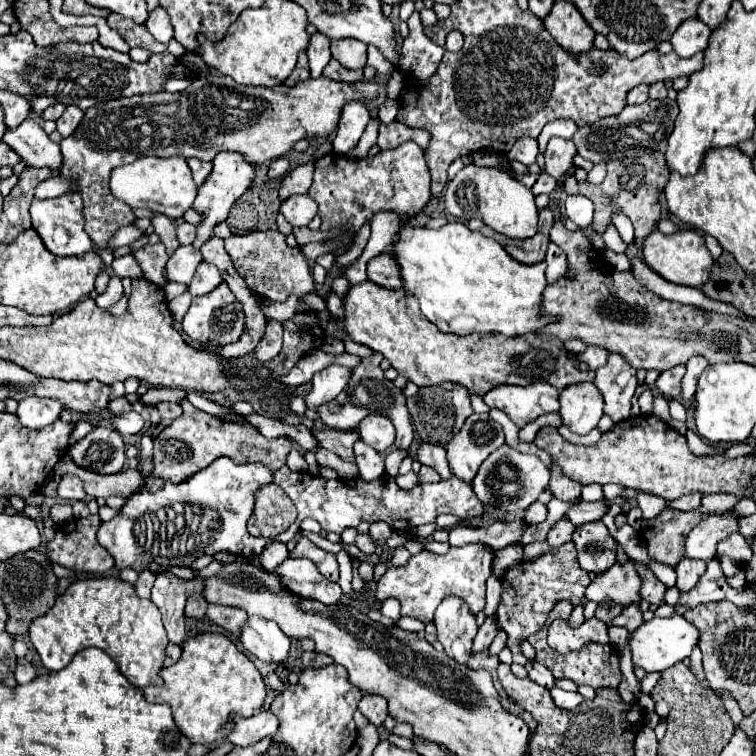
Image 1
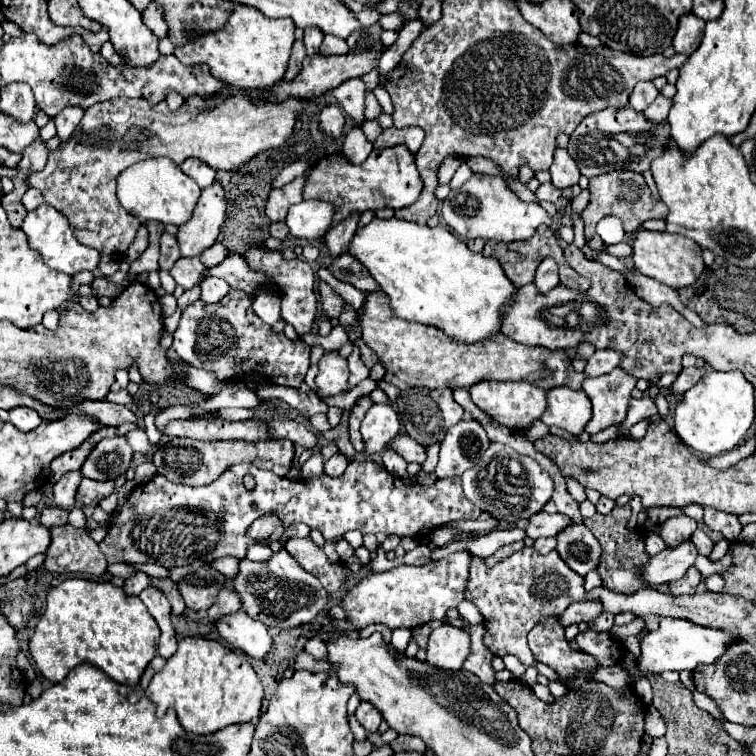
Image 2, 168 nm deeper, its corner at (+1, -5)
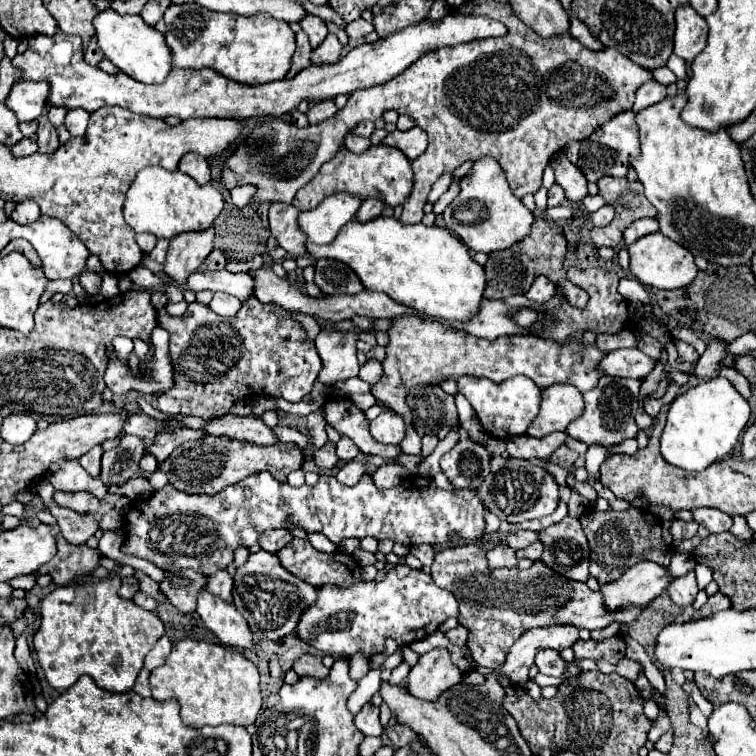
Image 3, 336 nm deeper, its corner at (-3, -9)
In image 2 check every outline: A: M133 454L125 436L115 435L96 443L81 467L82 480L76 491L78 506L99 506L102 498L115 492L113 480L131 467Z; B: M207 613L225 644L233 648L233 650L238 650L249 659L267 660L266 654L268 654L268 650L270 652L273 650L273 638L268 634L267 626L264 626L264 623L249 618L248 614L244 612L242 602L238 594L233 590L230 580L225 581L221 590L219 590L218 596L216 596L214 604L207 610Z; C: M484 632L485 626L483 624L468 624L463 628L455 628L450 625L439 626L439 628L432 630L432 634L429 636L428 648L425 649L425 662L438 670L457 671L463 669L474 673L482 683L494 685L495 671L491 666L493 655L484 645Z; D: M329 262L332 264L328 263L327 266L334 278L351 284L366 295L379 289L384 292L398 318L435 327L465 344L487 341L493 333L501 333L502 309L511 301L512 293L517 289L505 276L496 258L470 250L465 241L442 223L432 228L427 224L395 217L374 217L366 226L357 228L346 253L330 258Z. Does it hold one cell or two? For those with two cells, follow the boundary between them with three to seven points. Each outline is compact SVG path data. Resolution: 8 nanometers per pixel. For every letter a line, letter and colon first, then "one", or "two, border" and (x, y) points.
A: two, border (82, 477), (97, 480), (112, 481)
B: two, border (241, 609), (218, 617), (212, 622)
C: two, border (465, 627), (464, 629), (469, 636), (469, 651), (463, 662), (463, 668)
D: two, border (346, 253), (352, 255), (364, 267), (379, 288)

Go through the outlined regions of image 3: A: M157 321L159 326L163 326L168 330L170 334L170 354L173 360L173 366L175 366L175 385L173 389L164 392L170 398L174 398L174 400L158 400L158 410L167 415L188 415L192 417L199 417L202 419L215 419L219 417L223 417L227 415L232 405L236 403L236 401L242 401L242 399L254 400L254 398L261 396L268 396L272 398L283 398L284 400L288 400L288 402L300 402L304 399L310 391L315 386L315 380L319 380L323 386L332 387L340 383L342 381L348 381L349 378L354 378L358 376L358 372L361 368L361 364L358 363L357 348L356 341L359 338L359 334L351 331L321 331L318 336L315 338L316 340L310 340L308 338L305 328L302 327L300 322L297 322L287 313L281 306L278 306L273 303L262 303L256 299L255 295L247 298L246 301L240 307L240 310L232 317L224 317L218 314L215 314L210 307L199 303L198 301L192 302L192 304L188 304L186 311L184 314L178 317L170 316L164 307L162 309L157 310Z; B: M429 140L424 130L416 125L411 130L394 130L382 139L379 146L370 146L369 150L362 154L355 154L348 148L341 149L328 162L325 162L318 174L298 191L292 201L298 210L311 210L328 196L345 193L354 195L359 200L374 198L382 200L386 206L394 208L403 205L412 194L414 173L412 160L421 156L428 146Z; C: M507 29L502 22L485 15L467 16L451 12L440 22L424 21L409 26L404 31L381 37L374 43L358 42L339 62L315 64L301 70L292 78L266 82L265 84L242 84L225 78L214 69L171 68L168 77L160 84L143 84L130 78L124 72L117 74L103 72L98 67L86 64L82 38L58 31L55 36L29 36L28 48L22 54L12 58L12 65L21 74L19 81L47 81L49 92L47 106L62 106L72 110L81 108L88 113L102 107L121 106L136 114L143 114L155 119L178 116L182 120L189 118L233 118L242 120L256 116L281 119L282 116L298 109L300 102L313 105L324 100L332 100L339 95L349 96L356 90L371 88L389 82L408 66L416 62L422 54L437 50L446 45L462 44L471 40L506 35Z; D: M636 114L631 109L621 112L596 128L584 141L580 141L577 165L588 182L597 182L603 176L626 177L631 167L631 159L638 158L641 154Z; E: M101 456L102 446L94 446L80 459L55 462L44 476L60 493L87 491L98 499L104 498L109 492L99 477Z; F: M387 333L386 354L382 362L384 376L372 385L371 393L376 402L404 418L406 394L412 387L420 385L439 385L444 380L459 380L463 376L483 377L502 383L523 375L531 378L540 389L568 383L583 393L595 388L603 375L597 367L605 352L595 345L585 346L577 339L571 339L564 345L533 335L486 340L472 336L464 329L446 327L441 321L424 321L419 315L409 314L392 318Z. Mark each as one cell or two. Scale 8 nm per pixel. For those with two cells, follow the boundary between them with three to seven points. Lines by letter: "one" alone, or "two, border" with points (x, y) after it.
A: two, border (315, 341), (315, 350), (321, 362), (317, 378)
B: two, border (381, 144), (399, 149), (410, 161)
C: one
D: one
E: two, border (78, 459), (77, 461), (91, 475), (98, 477)
F: one

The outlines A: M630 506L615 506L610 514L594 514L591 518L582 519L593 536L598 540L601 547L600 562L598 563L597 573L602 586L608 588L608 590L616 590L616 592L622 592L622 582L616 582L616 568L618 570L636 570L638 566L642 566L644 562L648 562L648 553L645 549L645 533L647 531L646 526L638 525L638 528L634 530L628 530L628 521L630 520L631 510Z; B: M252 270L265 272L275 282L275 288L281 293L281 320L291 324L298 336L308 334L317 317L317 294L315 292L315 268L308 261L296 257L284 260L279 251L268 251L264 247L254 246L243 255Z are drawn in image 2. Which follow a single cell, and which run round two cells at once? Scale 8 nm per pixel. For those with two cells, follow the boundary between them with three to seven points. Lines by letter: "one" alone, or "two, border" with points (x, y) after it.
A: one
B: one

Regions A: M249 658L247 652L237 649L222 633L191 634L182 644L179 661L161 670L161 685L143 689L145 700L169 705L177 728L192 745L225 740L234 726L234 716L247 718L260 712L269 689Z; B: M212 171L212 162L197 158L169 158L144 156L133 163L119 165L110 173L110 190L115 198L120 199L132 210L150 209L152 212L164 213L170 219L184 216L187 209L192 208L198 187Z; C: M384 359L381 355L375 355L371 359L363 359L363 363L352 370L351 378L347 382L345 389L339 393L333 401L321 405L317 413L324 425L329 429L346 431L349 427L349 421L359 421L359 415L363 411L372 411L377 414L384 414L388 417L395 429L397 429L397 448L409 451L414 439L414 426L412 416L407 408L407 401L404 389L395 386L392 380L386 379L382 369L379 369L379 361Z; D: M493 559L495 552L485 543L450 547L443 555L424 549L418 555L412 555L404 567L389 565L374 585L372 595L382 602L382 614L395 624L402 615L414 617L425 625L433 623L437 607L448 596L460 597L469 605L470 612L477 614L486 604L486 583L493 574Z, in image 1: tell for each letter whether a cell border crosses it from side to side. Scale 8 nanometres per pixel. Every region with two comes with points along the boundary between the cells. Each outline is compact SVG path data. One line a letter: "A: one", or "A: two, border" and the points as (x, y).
A: one
B: two, border (187, 160), (191, 176), (197, 187)
C: one
D: two, border (381, 601), (388, 596), (396, 598), (400, 603), (401, 615)

